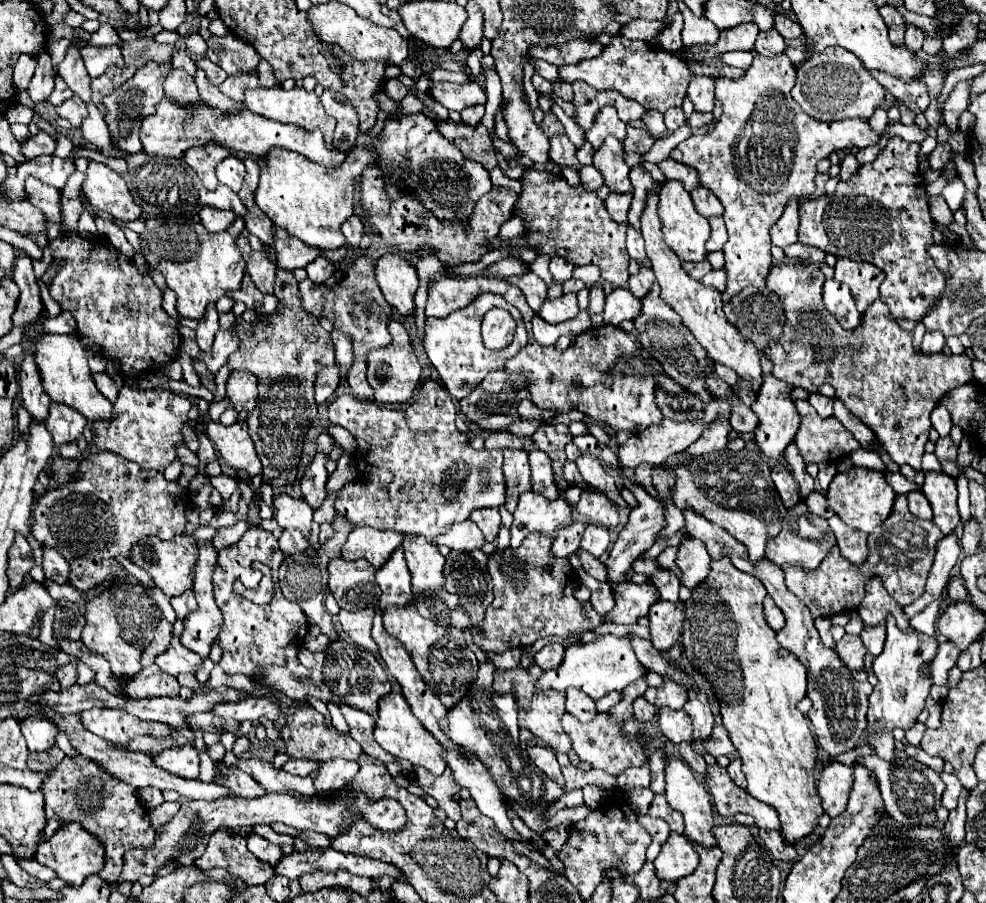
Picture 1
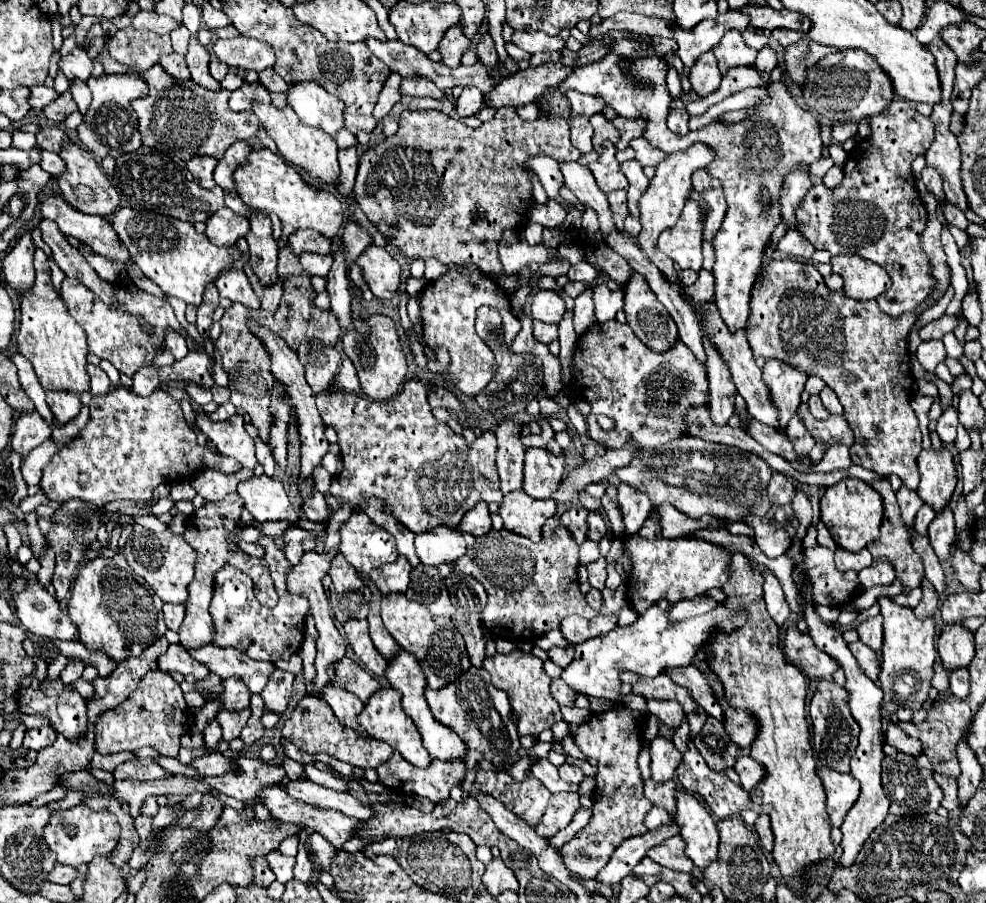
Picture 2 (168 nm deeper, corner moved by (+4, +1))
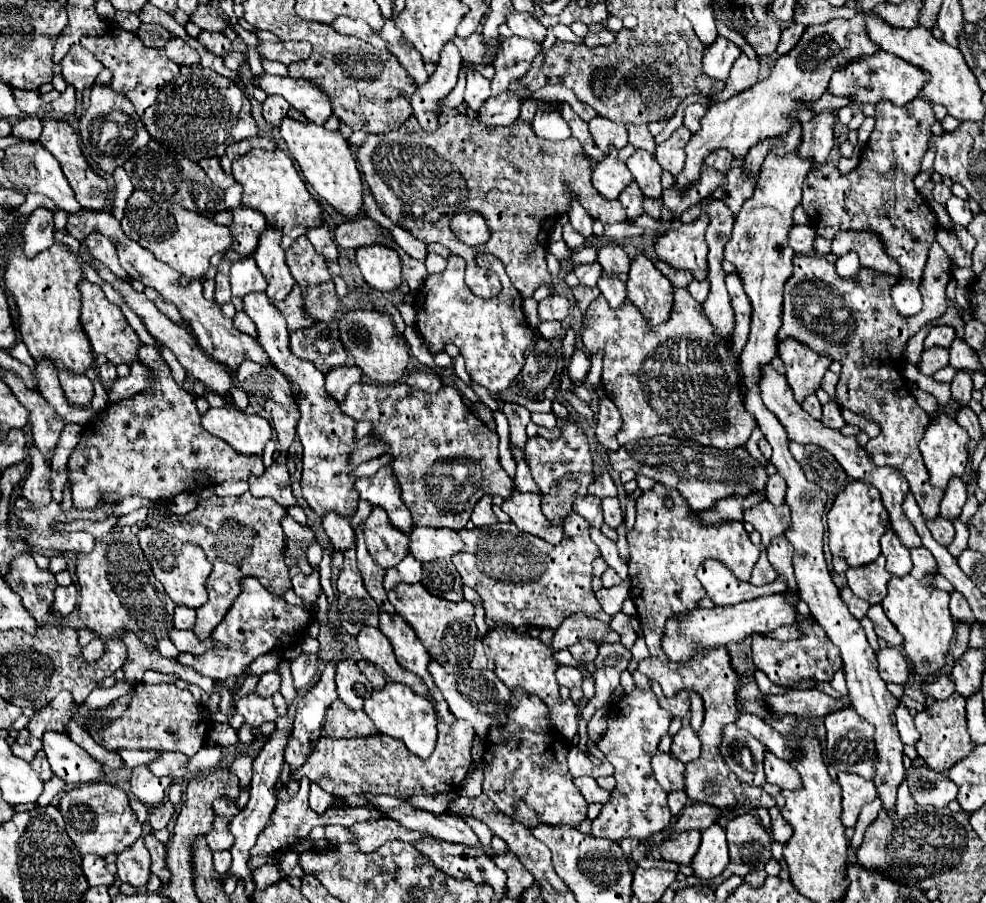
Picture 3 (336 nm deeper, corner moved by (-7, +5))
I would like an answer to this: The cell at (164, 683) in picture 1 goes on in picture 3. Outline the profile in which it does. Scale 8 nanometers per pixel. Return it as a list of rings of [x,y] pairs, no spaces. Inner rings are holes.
[[[139,683],[135,685],[135,693],[125,709],[125,713],[121,717],[117,717],[115,721],[109,721],[105,725],[97,725],[95,721],[101,719],[99,709],[89,709],[83,713],[83,719],[93,735],[93,739],[103,745],[109,751],[117,751],[117,749],[153,749],[153,751],[181,751],[185,755],[195,755],[203,745],[205,745],[205,737],[207,737],[207,717],[205,717],[205,709],[203,705],[189,693],[189,689],[177,689],[175,685],[147,685],[147,683]]]

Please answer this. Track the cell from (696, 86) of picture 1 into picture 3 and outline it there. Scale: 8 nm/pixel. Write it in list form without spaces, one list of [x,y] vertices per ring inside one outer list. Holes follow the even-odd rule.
[[[717,37],[715,43],[711,47],[705,49],[705,57],[703,57],[703,71],[705,75],[719,79],[719,81],[727,81],[729,77],[729,69],[733,65],[733,61],[741,55],[743,51],[729,39],[725,37]]]

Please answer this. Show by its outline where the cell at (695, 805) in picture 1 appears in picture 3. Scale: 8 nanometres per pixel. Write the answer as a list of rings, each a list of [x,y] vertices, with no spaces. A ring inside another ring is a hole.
[[[713,823],[709,829],[703,831],[701,847],[691,861],[693,875],[703,881],[713,879],[727,867],[727,863],[729,863],[729,853],[727,853],[725,831],[717,823]]]

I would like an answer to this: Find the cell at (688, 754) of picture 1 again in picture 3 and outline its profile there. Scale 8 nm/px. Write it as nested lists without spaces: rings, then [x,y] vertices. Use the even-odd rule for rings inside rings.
[[[691,691],[691,721],[689,725],[699,731],[701,723],[703,723],[703,715],[705,715],[705,709],[703,709],[703,699],[699,697],[699,693]]]

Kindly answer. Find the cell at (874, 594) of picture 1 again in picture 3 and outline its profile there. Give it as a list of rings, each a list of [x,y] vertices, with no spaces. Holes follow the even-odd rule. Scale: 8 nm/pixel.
[[[887,525],[887,531],[881,537],[881,551],[887,557],[887,571],[903,577],[911,571],[911,555],[909,549],[899,541],[899,537],[895,537],[895,531],[891,529],[891,525]]]

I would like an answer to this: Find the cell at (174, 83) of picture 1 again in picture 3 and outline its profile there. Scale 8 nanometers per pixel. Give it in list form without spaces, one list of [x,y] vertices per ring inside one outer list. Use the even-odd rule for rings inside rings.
[[[171,37],[165,45],[165,53],[171,61],[179,63],[179,65],[197,65],[199,63],[199,55],[193,47],[189,47],[183,39],[179,37]]]

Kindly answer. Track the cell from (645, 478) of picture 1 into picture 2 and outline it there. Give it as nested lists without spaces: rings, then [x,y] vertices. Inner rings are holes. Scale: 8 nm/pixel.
[[[680,437],[656,449],[642,449],[630,465],[618,469],[616,475],[622,483],[646,493],[652,505],[666,501],[692,519],[712,515],[728,527],[732,523],[744,523],[744,517],[754,513],[754,507],[762,507],[764,499],[768,499],[766,487],[772,469],[756,453],[698,441],[694,437]]]

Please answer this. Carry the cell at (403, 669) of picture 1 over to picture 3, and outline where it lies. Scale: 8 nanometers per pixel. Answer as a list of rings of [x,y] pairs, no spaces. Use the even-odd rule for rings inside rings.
[[[359,523],[359,527],[355,529],[357,533],[357,561],[359,561],[359,571],[363,575],[363,581],[365,581],[365,589],[369,591],[369,595],[375,599],[375,603],[385,609],[387,613],[393,613],[393,605],[387,601],[387,591],[383,589],[381,581],[385,577],[385,569],[379,567],[371,555],[367,553],[367,547],[365,547],[365,539],[363,539],[363,523]]]

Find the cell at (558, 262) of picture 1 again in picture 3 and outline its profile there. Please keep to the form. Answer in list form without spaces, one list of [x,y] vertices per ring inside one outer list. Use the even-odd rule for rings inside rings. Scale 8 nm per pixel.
[[[429,253],[427,259],[425,259],[425,265],[427,265],[429,273],[441,273],[445,269],[447,261],[441,255],[437,255],[437,253]]]

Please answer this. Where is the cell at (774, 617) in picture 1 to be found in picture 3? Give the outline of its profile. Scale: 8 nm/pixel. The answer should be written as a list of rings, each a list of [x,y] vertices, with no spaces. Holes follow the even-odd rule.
[[[777,537],[777,539],[771,541],[771,545],[767,547],[767,555],[769,555],[771,565],[777,569],[777,573],[787,577],[789,589],[797,589],[795,575],[793,575],[793,565],[791,565],[791,557],[793,557],[791,543],[789,543],[785,537]]]

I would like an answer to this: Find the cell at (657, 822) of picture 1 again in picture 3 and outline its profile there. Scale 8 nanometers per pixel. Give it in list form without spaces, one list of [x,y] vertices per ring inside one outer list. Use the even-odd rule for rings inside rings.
[[[671,791],[671,793],[667,795],[667,799],[669,799],[669,809],[671,809],[673,815],[679,815],[681,809],[687,805],[687,795],[685,795],[685,791]]]

